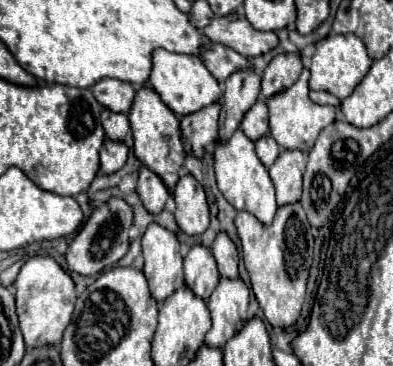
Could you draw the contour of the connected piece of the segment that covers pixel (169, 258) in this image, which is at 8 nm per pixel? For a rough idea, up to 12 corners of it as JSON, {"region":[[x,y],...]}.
{"region":[[160,224],[142,236],[144,276],[160,302],[184,286],[180,240]]}

